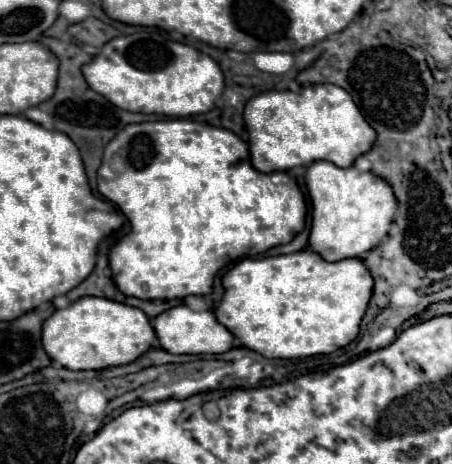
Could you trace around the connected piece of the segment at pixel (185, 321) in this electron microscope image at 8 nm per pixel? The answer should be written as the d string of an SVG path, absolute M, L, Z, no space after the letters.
M184 304L158 314L154 318L154 330L162 350L170 354L220 354L234 346L234 336L230 336L230 332L226 332L226 328L218 324L210 310L196 312Z

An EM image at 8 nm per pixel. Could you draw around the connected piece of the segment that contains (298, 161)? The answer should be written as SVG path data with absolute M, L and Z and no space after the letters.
M312 84L300 92L262 92L246 102L244 124L248 130L250 162L258 172L308 166L316 160L328 160L340 168L348 168L374 144L374 130L366 124L350 94L334 84Z

